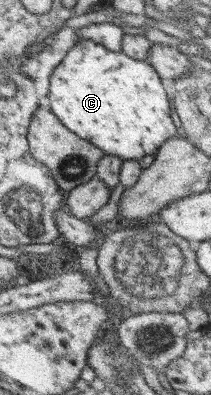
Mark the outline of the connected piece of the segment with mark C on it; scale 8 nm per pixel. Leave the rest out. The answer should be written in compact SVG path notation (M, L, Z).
M83 39L68 49L62 61L52 69L47 89L48 111L58 117L60 123L70 131L102 149L104 154L114 155L122 162L139 160L144 155L153 155L160 144L176 133L170 118L168 98L160 83L161 77L145 61L132 59L121 51L110 51L91 40Z

